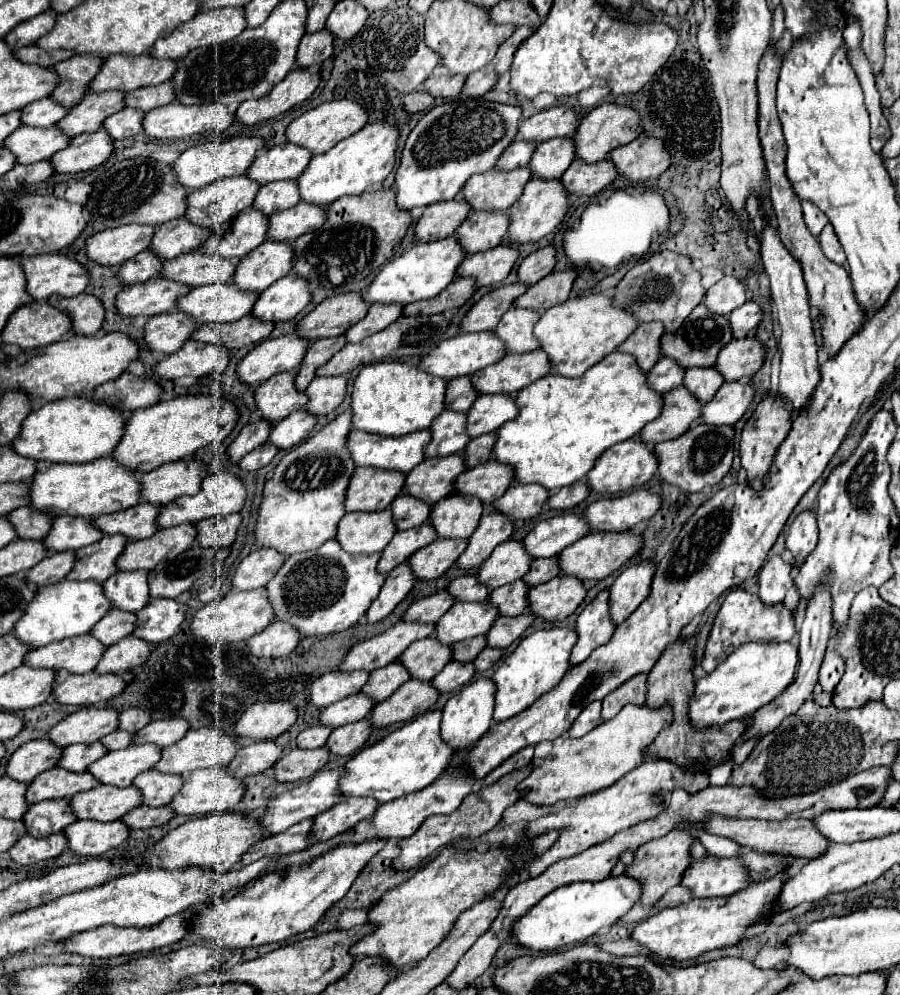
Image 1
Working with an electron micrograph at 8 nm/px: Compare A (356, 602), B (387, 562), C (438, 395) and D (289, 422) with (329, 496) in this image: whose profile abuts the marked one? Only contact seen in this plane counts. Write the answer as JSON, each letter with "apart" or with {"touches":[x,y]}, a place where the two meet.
{"A":{"touches":[312,549]},"B":"apart","C":{"touches":[351,418]},"D":{"touches":[296,445]}}

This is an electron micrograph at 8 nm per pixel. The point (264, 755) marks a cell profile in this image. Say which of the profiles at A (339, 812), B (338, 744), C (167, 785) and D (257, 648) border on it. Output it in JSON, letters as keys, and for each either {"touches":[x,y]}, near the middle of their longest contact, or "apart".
{"A":"apart","B":"apart","C":"apart","D":"apart"}

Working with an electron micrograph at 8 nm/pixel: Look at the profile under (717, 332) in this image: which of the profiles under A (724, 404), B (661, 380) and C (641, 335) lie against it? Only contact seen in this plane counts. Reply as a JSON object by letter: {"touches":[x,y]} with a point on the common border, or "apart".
{"A":"apart","B":{"touches":[675,360]},"C":{"touches":[661,344]}}

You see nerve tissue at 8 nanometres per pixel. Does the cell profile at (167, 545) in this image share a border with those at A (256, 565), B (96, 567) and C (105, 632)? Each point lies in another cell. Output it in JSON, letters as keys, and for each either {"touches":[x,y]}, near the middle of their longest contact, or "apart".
{"A":"apart","B":{"touches":[120,555]},"C":"apart"}

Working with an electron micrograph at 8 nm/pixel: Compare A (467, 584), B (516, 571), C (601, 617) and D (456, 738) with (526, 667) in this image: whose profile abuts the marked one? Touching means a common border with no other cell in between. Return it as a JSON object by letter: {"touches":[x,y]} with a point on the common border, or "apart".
{"A":"apart","B":"apart","C":{"touches":[572,647]},"D":{"touches":[494,699]}}

